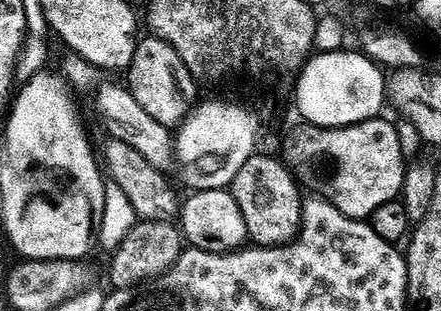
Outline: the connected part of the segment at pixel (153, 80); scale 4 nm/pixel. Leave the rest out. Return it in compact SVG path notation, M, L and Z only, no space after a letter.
M158 37L150 38L140 38L135 44L135 57L129 72L129 78L131 78L129 90L131 96L137 101L137 105L141 105L141 109L145 109L145 113L149 113L153 121L159 121L168 129L175 129L197 103L197 97L195 97L197 80L185 65L185 61L181 61L173 45L169 45L164 39Z

